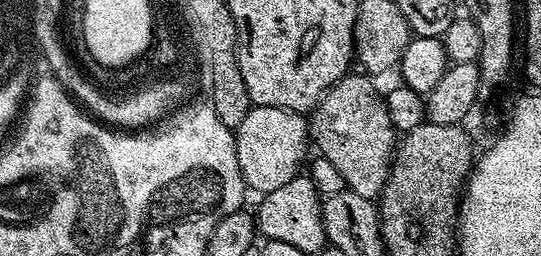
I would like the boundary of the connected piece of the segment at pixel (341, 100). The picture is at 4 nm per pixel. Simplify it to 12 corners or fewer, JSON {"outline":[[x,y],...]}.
{"outline":[[369,77],[310,112],[310,140],[347,191],[375,201],[398,133]]}

